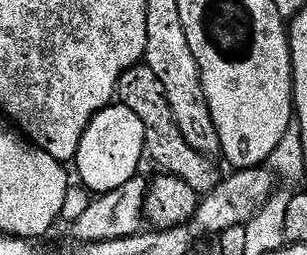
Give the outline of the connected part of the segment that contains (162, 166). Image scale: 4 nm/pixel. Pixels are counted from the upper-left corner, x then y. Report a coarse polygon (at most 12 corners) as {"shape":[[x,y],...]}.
{"shape":[[146,62],[123,72],[118,103],[145,125],[146,155],[200,197],[216,161],[173,123],[165,86]]}

